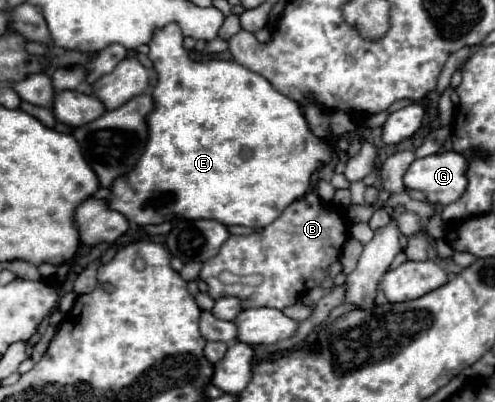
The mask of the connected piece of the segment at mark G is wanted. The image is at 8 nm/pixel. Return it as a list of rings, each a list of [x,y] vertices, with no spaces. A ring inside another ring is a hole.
[[[457,152],[417,158],[405,172],[405,188],[421,190],[429,204],[451,204],[467,186],[467,158]]]

